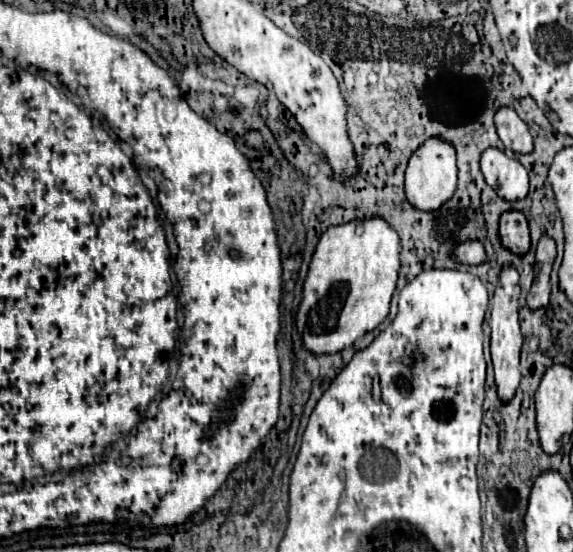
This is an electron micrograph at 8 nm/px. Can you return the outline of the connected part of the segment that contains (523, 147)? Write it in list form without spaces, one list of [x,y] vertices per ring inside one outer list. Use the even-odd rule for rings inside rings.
[[[512,107],[498,109],[494,121],[496,121],[498,137],[502,139],[504,147],[510,153],[522,155],[522,153],[530,153],[534,149],[528,125],[518,117],[518,113]]]

